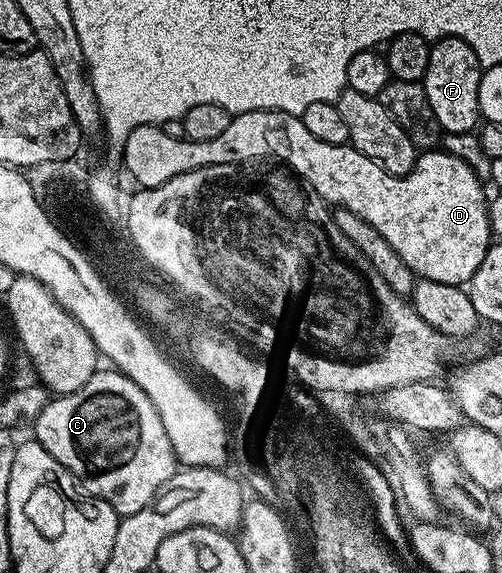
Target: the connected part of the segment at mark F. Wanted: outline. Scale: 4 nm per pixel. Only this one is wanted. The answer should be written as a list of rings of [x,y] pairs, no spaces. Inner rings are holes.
[[[443,36],[430,47],[430,62],[426,66],[426,74],[422,81],[426,90],[426,98],[430,98],[430,110],[434,110],[434,118],[438,118],[441,129],[448,132],[468,132],[481,123],[480,103],[478,102],[478,86],[482,66],[466,46],[453,36]]]

